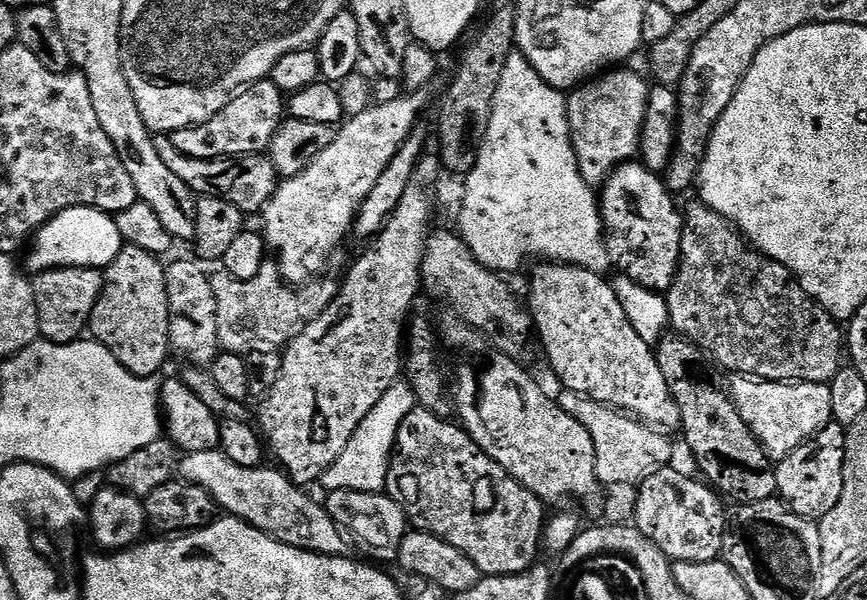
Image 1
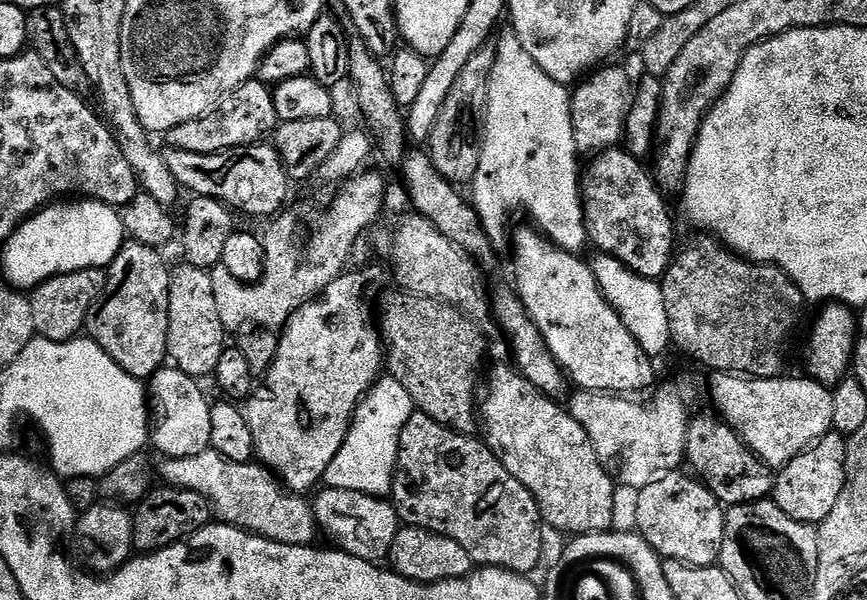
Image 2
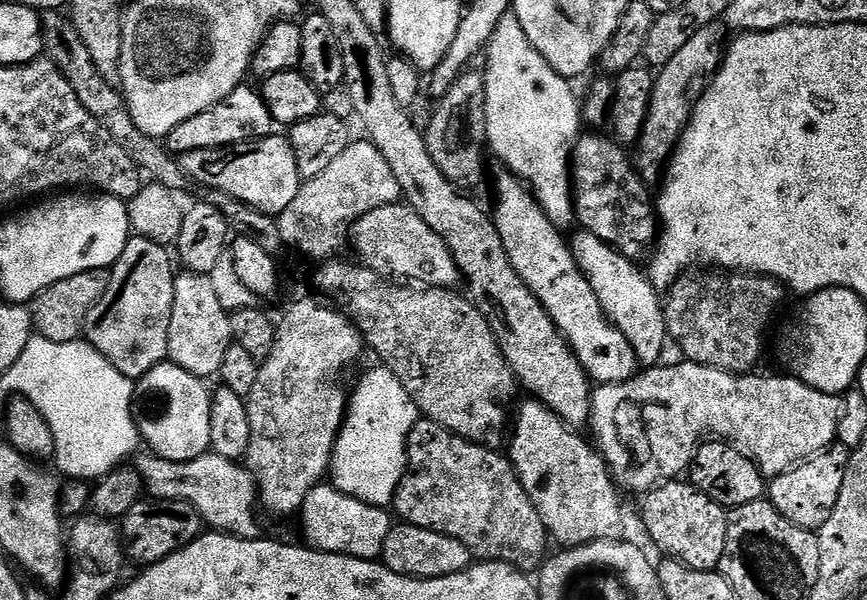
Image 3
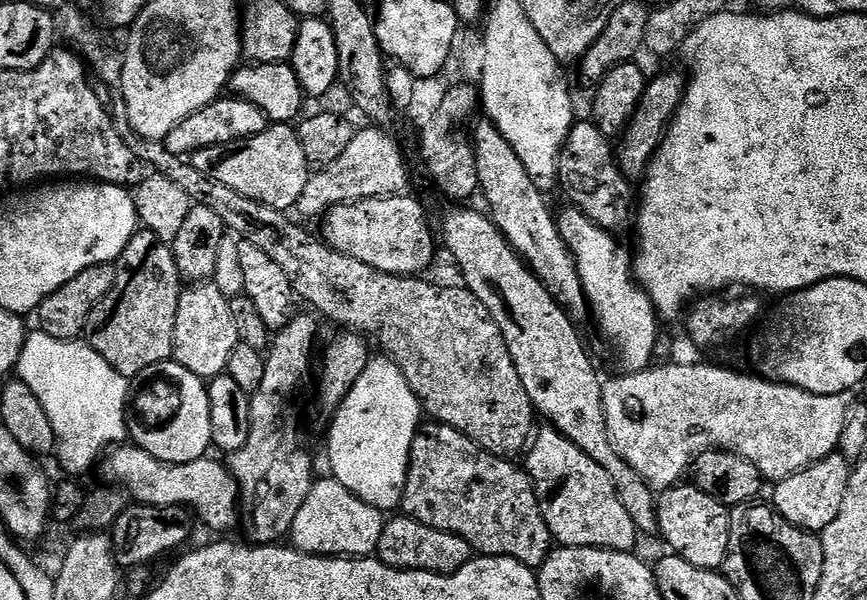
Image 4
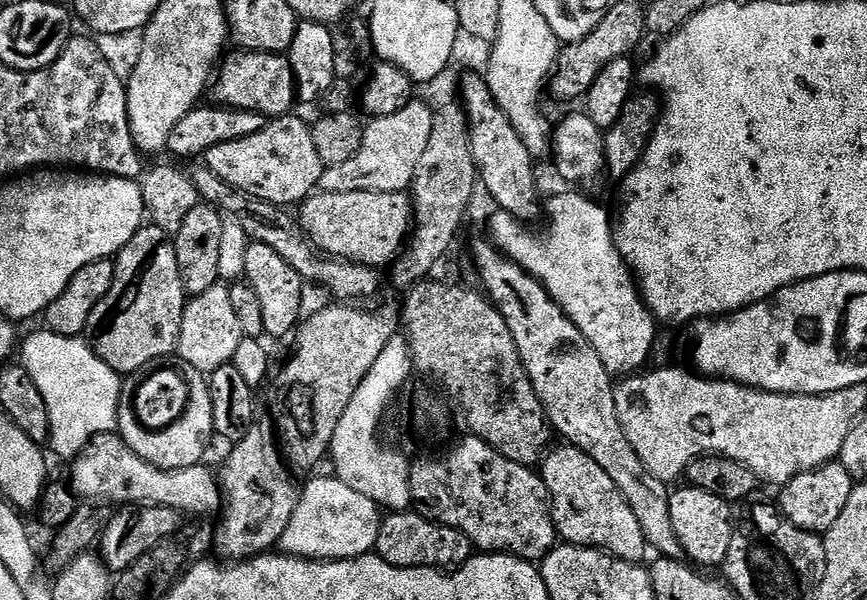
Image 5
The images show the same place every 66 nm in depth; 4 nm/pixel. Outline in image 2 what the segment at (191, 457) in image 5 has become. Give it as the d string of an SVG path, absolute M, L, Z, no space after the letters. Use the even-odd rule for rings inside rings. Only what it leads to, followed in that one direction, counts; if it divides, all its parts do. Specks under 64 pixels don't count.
M165 366L150 377L150 444L161 452L161 457L190 458L209 451L210 400L196 384L199 384L197 377L187 376L175 366Z

